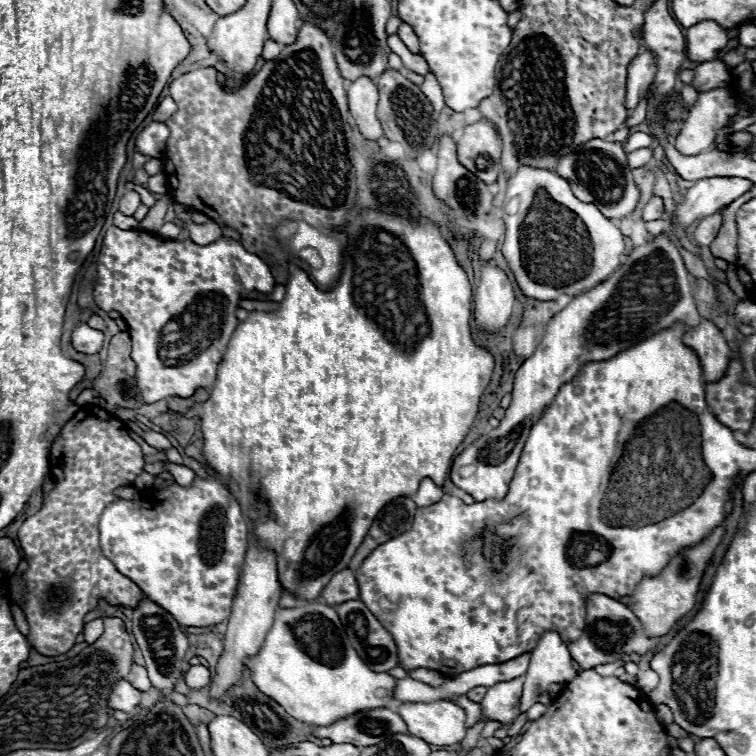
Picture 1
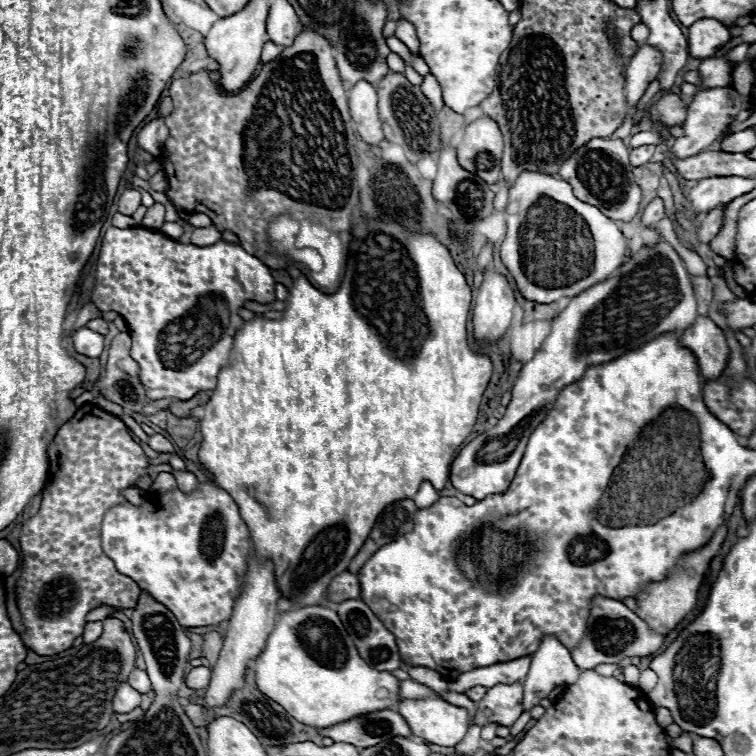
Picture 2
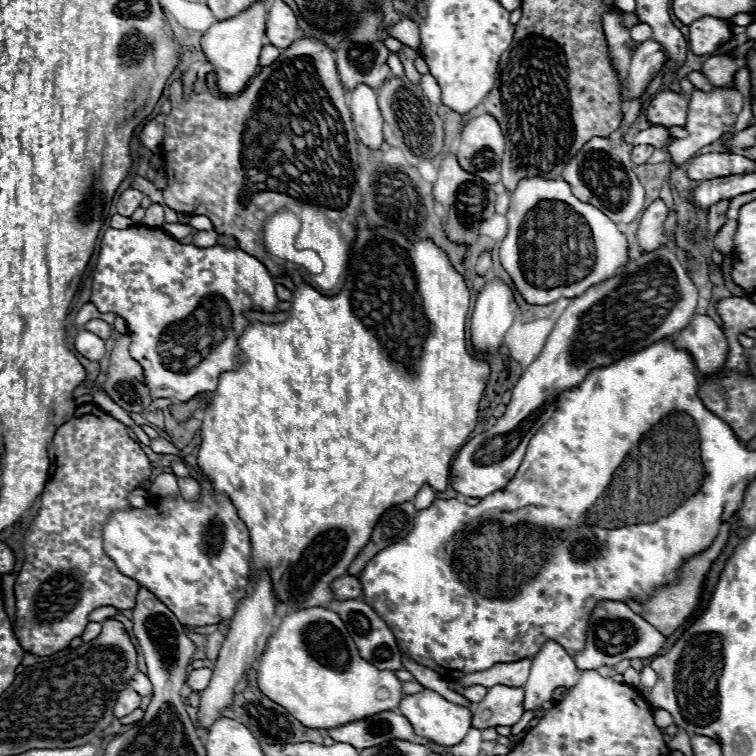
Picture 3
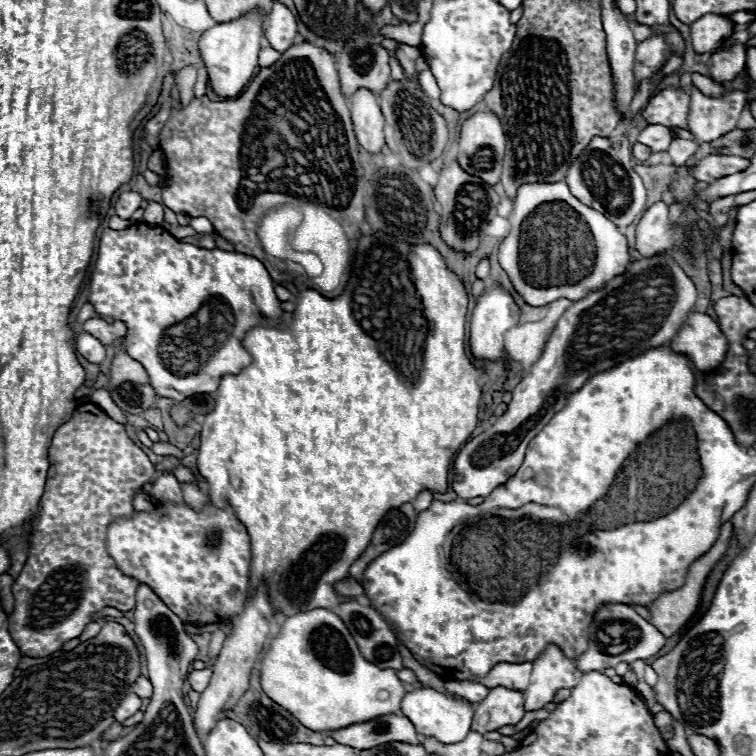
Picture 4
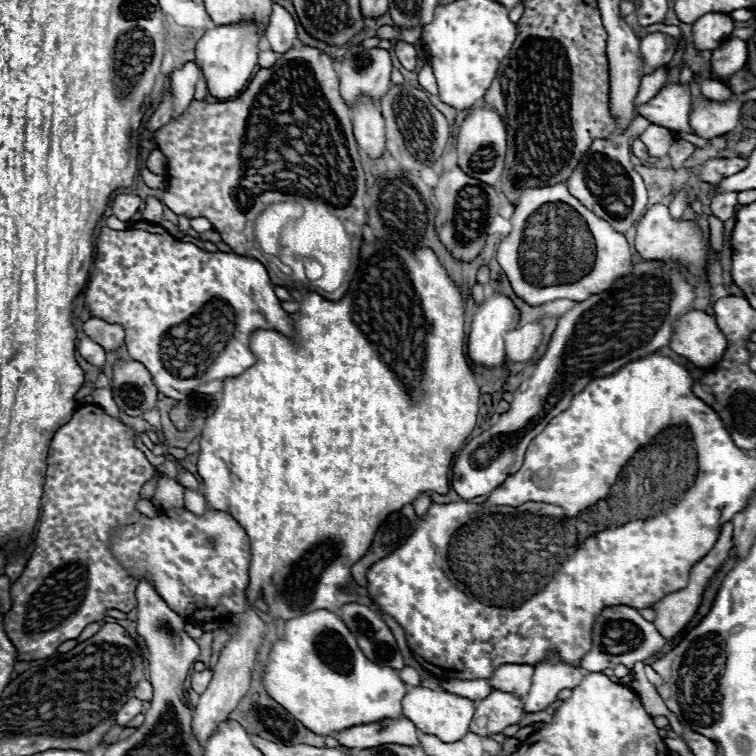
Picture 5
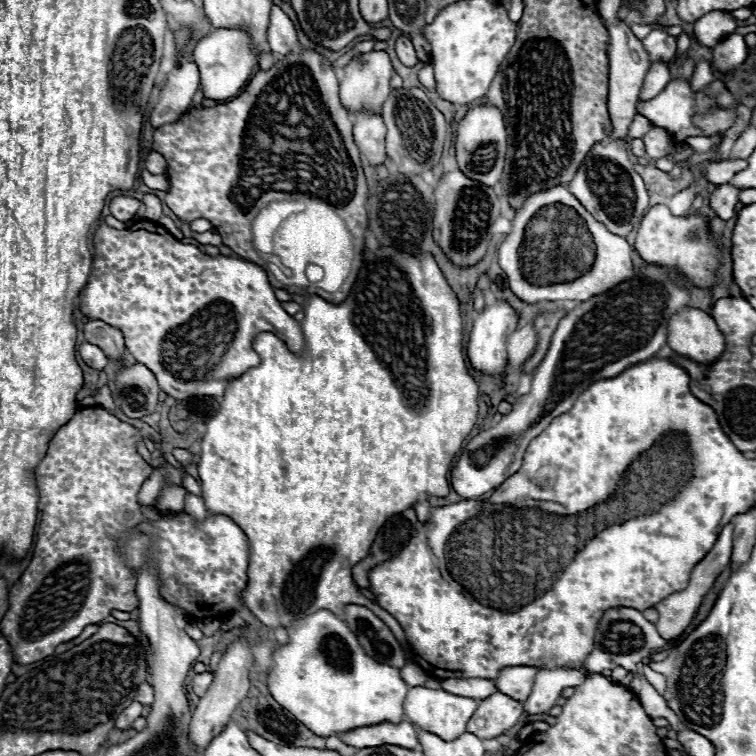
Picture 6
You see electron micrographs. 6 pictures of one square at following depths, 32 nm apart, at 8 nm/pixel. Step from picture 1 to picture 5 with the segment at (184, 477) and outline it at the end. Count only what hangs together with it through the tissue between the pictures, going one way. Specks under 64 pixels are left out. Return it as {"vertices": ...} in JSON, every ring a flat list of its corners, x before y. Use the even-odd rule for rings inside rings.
{"vertices":[[186,490,184,492,184,504,186,504,188,512,196,512,196,516,202,516,206,512,206,500,200,492]]}

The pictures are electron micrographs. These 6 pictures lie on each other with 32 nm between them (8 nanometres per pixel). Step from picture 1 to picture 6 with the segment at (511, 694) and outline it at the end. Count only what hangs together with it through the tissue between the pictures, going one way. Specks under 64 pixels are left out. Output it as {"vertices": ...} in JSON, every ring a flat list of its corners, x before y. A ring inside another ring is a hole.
{"vertices":[[496,692,480,702,478,710,468,720,466,730,478,736,480,740,494,740,502,736,506,730,510,730,522,716,524,716,522,702,512,700,502,692]]}

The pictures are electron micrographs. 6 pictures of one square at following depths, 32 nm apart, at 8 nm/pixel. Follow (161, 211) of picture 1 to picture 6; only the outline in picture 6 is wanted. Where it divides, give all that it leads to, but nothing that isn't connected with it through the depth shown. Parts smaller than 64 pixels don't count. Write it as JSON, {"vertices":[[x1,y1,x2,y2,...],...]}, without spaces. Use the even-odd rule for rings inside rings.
{"vertices":[[144,194,144,200,142,202,146,204,146,218,148,220,158,220,162,216,162,204,160,204,158,196]]}

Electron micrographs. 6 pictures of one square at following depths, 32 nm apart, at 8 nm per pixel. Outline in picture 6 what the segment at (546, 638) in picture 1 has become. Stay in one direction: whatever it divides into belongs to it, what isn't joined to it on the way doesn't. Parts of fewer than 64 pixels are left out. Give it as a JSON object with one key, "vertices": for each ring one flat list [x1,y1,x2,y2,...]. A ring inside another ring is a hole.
{"vertices":[[538,670,536,686,524,702,526,714,546,714,566,686,580,686,586,674,580,670]]}

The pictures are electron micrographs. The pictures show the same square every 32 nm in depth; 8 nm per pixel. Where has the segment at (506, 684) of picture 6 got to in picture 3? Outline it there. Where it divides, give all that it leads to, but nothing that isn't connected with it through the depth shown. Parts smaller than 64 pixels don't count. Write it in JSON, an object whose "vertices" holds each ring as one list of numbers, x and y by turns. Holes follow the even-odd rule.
{"vertices":[[520,660,520,662,500,662,492,666,486,672,476,672,468,674,458,680,458,684,482,684,486,688,492,688,496,684,516,684,516,688,524,688,528,682,530,674,530,660]]}

